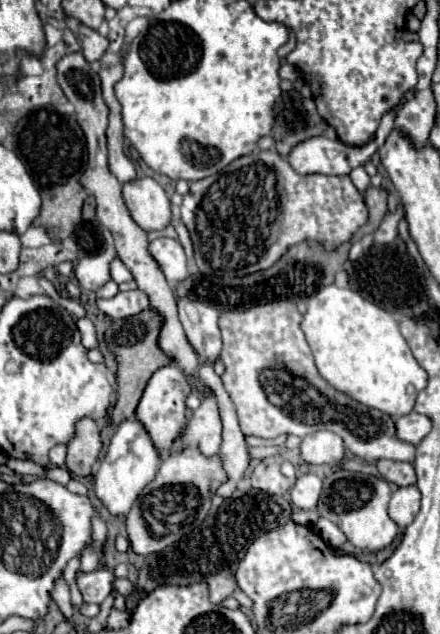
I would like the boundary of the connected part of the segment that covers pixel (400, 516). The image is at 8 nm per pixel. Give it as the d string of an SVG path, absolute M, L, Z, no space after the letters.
M404 486L392 494L388 514L400 528L406 528L412 522L412 518L416 516L418 508L420 508L418 488L416 486Z

